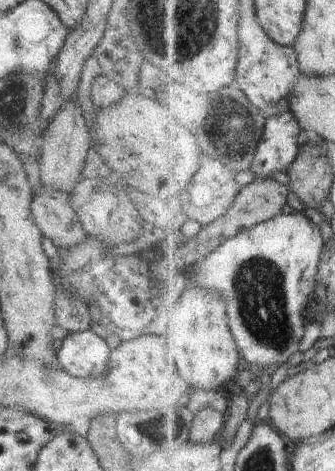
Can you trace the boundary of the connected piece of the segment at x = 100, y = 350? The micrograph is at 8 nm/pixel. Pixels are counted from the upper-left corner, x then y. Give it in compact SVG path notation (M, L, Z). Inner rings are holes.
M93 331L69 333L56 351L59 367L71 377L99 377L109 367L110 349L106 340Z

